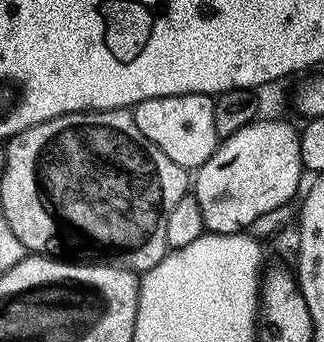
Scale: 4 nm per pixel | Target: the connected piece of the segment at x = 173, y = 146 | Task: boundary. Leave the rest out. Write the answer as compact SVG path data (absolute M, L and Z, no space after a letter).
M183 93L139 101L131 110L138 131L183 169L195 171L214 155L218 138L214 131L214 100L207 93Z

